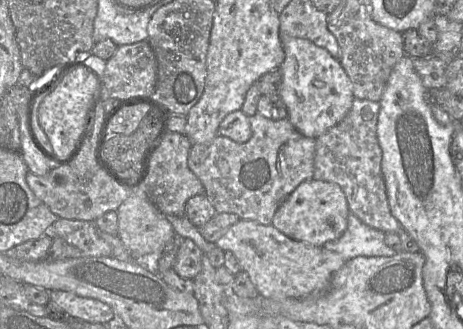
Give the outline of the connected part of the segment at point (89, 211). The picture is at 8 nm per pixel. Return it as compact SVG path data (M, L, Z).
M69 164L55 165L46 175L37 176L28 171L26 181L34 195L47 205L59 219L94 222L118 207L132 194L132 188L123 187L104 170L98 169L90 179L80 179Z

